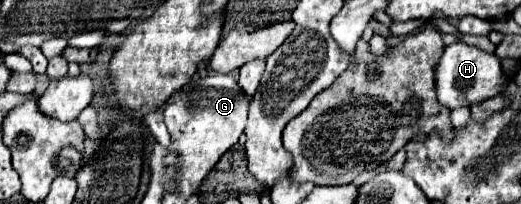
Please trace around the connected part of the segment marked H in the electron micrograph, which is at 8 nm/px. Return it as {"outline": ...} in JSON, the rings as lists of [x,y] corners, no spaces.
{"outline":[[[455,41],[443,49],[443,55],[435,65],[435,85],[439,103],[455,109],[461,105],[469,107],[471,103],[481,103],[489,97],[499,95],[505,89],[505,75],[501,71],[501,61],[497,55],[485,53],[463,41]]]}

